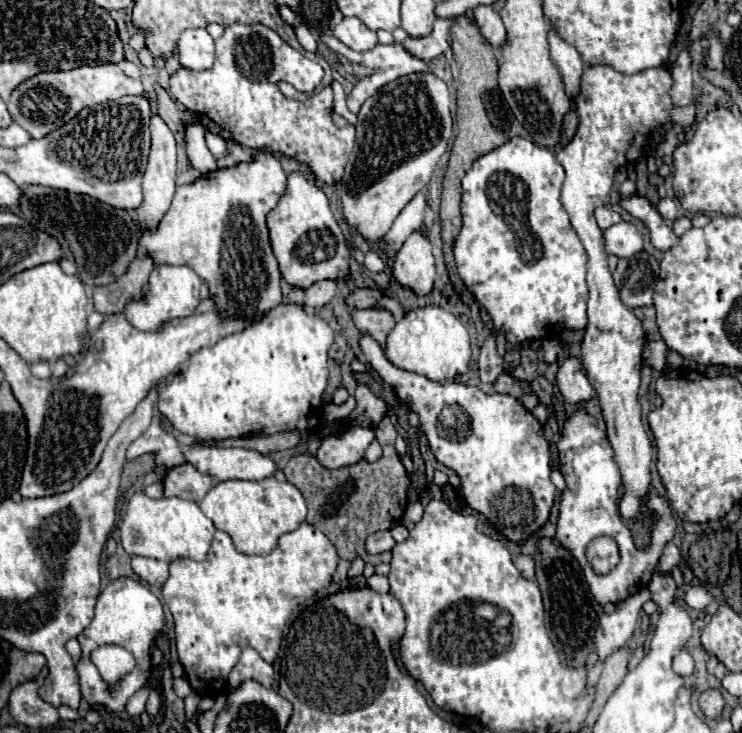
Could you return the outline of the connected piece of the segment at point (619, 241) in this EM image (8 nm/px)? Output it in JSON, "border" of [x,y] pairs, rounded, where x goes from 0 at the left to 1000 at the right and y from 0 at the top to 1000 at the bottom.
{"border":[[[836,302],[833,307],[825,307],[822,312],[817,312],[814,329],[817,329],[817,342],[833,351],[857,348],[860,342],[865,342],[865,332],[868,332],[860,310],[846,302]]]}

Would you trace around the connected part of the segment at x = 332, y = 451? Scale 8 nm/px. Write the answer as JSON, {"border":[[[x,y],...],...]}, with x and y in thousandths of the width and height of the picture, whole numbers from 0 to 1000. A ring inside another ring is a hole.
{"border":[[[472,583],[461,593],[445,593],[426,615],[429,629],[442,640],[456,640],[491,626],[493,610],[507,599],[504,585]]]}

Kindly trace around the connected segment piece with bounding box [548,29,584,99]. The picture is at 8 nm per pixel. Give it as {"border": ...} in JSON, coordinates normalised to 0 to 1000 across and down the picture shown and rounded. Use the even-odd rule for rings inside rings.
{"border":[[[744,40],[741,48],[739,48],[739,56],[741,56],[741,75],[744,75],[744,83],[749,86],[755,102],[757,102],[757,111],[760,111],[760,119],[763,119],[763,127],[768,135],[774,135],[779,130],[779,121],[782,121],[782,102],[787,97],[787,83],[782,78],[782,72],[765,61],[763,56],[757,56],[749,42]]]}

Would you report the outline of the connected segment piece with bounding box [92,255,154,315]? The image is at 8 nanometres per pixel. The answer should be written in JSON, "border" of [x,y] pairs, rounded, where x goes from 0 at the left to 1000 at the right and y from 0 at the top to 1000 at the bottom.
{"border":[[[189,348],[178,356],[173,372],[167,378],[156,381],[148,389],[140,392],[127,392],[124,408],[127,408],[127,422],[137,430],[154,430],[164,427],[170,413],[186,411],[191,405],[191,397],[199,386],[199,375],[208,367],[208,356]]]}

